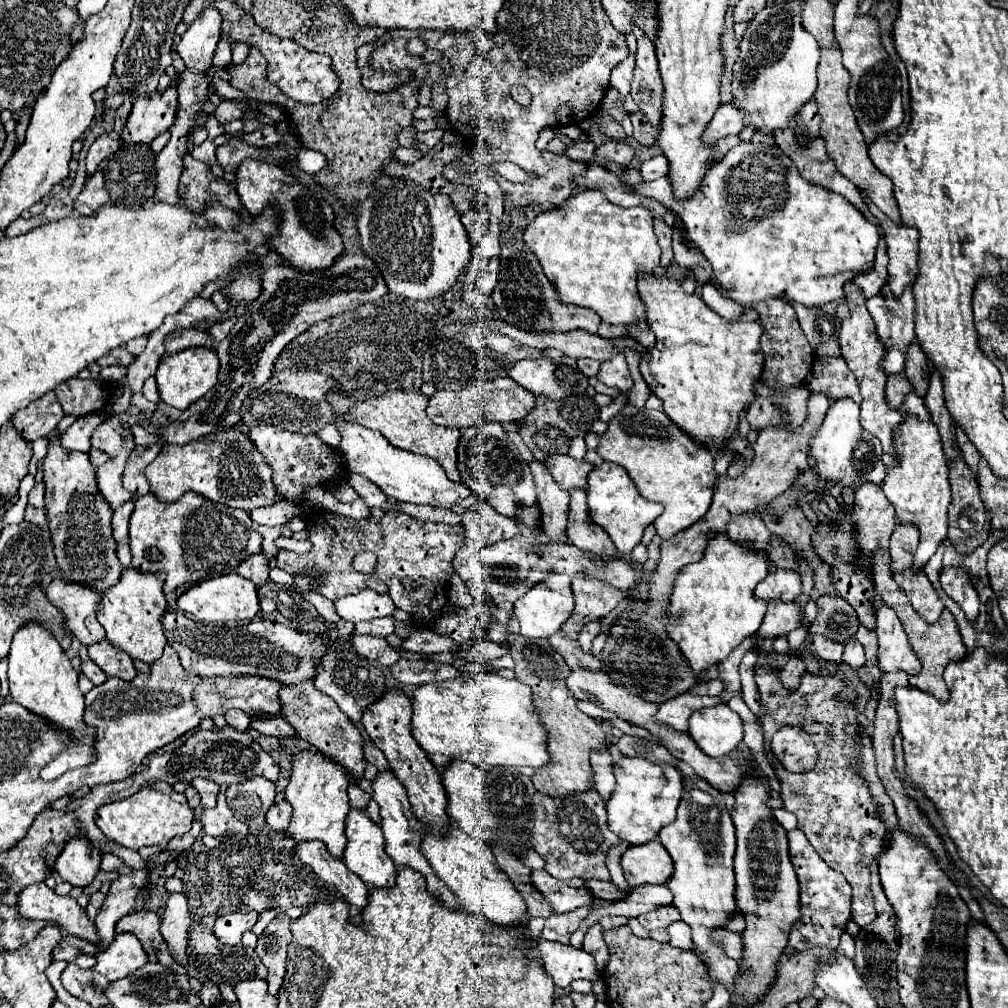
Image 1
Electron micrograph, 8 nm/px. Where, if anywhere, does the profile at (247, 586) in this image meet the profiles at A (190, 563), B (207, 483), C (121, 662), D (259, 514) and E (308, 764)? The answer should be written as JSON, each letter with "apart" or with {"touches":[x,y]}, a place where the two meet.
{"A":{"touches":[213,578]},"B":"apart","C":"apart","D":"apart","E":"apart"}

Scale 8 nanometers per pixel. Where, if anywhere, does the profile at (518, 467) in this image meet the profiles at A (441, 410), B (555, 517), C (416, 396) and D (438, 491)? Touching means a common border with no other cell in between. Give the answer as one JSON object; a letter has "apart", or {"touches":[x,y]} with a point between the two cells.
{"A":{"touches":[481,424]},"B":{"touches":[534,482]},"C":{"touches":[456,457]},"D":{"touches":[467,487]}}

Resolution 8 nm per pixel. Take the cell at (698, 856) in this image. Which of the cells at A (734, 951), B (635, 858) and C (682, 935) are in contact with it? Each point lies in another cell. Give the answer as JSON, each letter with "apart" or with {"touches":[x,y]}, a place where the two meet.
{"A":{"touches":[720,946]},"B":{"touches":[670,857]},"C":{"touches":[690,934]}}

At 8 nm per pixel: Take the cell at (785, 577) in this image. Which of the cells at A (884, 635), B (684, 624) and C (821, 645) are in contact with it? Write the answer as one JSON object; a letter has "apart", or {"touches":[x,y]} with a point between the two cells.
{"A":"apart","B":{"touches":[756,586]},"C":"apart"}

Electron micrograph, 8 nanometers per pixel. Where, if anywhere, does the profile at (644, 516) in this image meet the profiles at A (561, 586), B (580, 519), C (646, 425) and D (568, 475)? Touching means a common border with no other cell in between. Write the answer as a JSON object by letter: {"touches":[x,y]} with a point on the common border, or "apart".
{"A":"apart","B":{"touches":[598,525]},"C":{"touches":[637,489]},"D":{"touches":[587,477]}}

